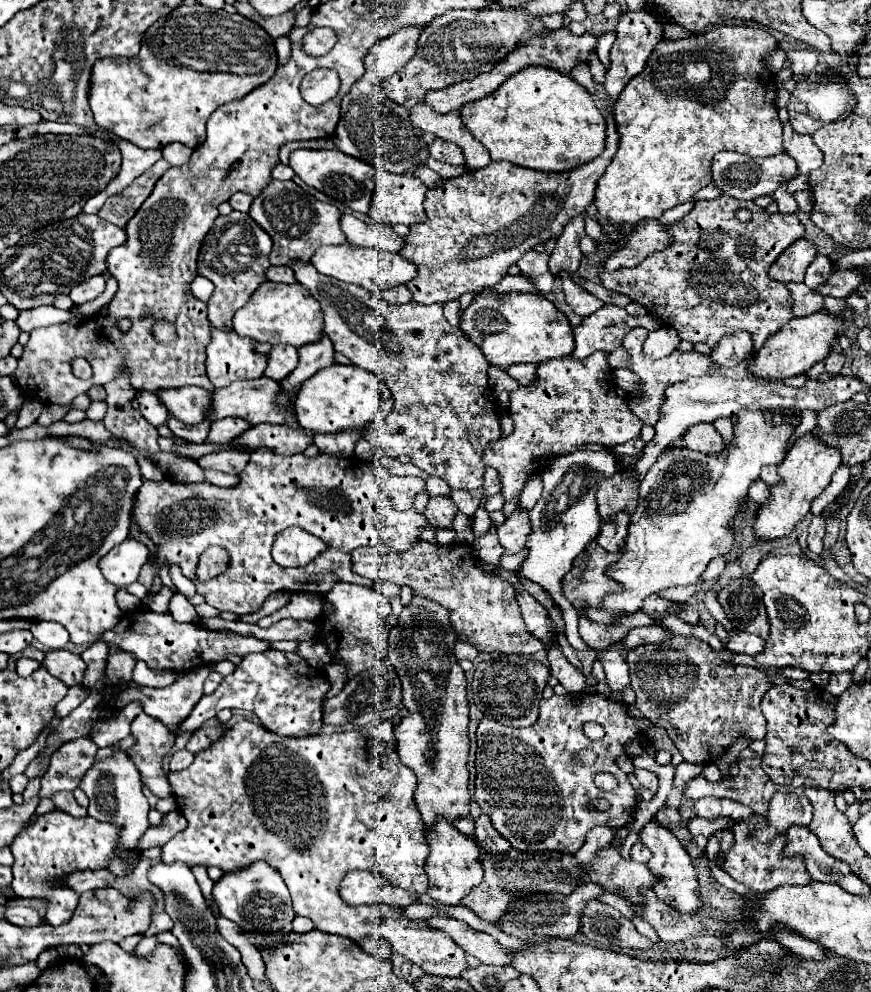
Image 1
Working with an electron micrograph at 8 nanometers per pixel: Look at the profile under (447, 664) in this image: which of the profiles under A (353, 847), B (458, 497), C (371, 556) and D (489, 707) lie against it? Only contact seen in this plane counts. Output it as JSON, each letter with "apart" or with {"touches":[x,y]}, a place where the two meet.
{"A":{"touches":[414,775]},"B":"apart","C":{"touches":[443,608]},"D":{"touches":[466,694]}}

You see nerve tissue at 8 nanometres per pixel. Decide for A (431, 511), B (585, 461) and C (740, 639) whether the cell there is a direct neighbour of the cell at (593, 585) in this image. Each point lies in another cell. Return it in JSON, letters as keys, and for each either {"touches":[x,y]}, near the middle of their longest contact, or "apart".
{"A":"apart","B":{"touches":[568,572]},"C":"apart"}

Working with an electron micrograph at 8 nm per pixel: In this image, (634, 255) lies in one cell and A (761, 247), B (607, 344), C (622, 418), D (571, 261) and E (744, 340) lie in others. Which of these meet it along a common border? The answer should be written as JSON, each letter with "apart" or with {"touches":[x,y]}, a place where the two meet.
{"A":{"touches":[643,259]},"B":"apart","C":"apart","D":"apart","E":"apart"}

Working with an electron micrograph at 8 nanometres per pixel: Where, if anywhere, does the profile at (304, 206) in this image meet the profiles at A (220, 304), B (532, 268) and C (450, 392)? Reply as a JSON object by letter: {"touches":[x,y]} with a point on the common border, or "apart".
{"A":{"touches":[266,233]},"B":"apart","C":{"touches":[299,262]}}

